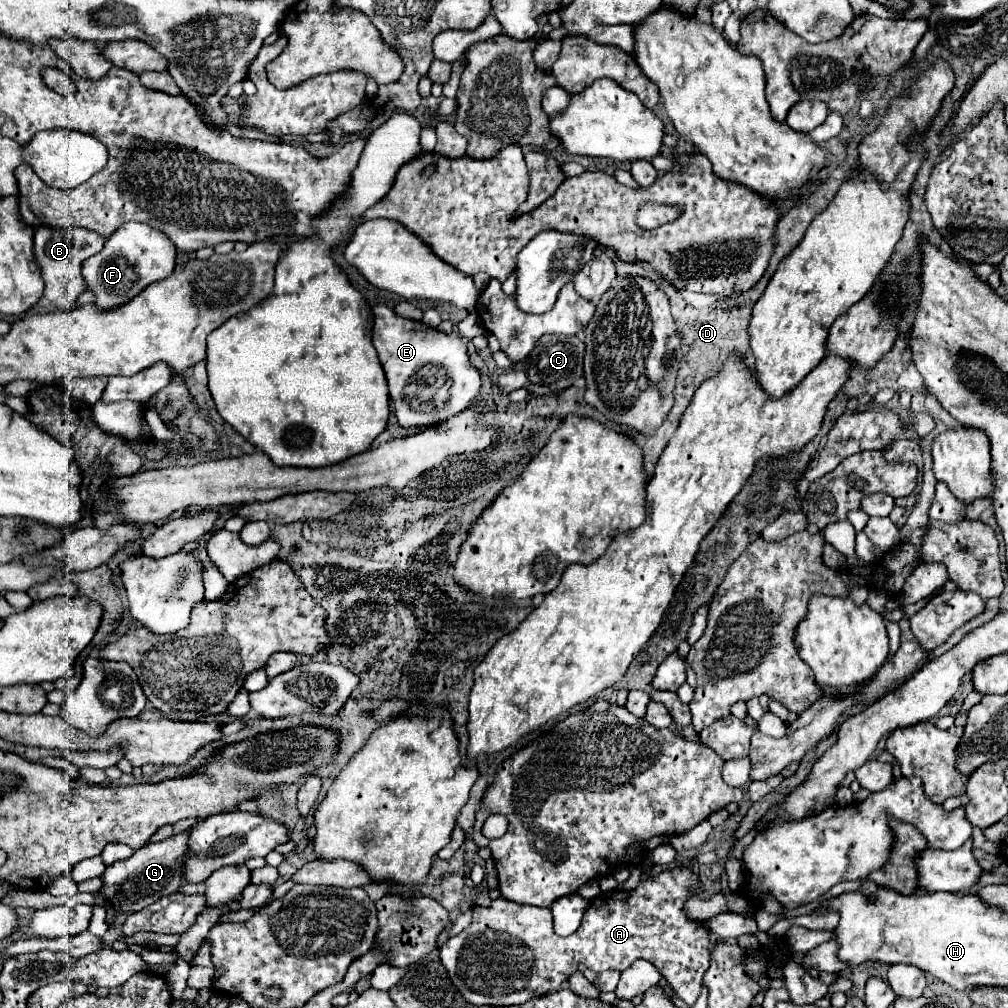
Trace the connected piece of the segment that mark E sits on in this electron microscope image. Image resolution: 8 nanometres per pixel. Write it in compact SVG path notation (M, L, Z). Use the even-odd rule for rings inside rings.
M385 304L373 308L373 344L379 352L397 422L417 432L463 412L481 390L481 374L469 362L467 346L457 332L443 334L423 322L397 316Z

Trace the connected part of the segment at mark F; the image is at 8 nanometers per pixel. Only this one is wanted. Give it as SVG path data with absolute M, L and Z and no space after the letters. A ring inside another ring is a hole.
M127 222L105 242L99 254L83 262L83 278L87 290L95 294L93 304L105 310L113 310L131 302L151 282L163 280L173 272L175 254L177 248L165 234L151 228L149 224Z

